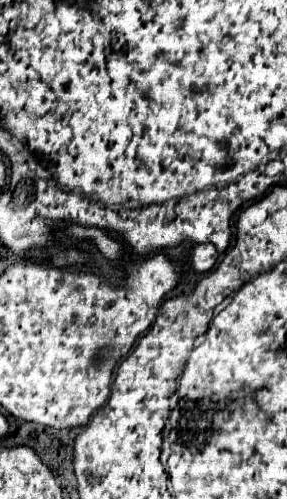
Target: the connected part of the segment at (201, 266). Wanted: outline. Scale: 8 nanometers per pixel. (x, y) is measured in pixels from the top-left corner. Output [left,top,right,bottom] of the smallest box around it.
[191,244,219,272]

